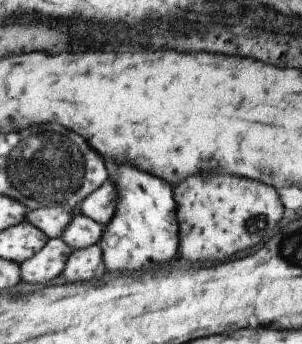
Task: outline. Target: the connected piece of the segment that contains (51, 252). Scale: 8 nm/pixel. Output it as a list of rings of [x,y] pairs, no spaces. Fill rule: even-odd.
[[[60,237],[49,239],[34,256],[20,263],[21,280],[32,284],[46,284],[58,278],[74,252]]]

